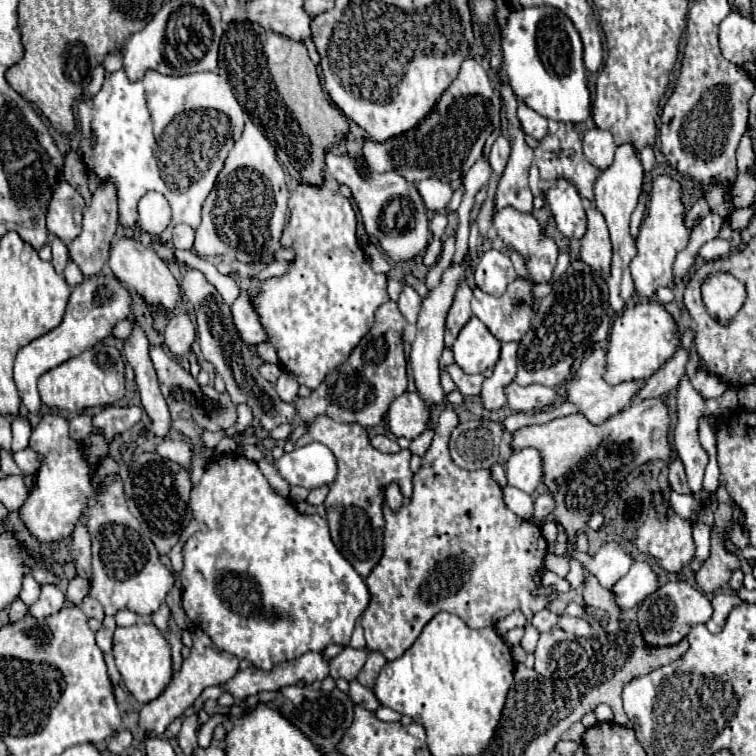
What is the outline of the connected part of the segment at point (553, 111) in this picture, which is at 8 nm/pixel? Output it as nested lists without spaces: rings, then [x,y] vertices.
[[[550,5],[540,7],[524,7],[510,11],[506,23],[502,25],[502,59],[504,59],[504,73],[508,77],[508,85],[516,93],[520,101],[528,107],[544,115],[546,119],[564,121],[564,123],[582,123],[590,115],[590,91],[586,81],[586,69],[582,61],[582,41],[578,31],[574,29],[572,21]]]

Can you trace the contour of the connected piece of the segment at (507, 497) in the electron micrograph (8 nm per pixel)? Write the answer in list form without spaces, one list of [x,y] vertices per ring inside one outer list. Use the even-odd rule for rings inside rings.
[[[510,485],[502,487],[502,493],[504,493],[504,501],[506,501],[508,509],[512,509],[522,519],[530,519],[532,517],[534,503],[532,503],[530,495],[526,495],[524,491],[518,491],[518,489],[510,487]]]

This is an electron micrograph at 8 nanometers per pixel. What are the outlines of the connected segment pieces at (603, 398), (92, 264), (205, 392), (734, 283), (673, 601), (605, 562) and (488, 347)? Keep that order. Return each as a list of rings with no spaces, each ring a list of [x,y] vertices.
[[[594,349],[578,367],[578,371],[574,373],[572,381],[566,385],[566,401],[574,403],[578,407],[578,413],[582,413],[590,423],[598,425],[604,419],[608,419],[610,415],[622,411],[628,403],[632,403],[634,395],[638,393],[640,383],[620,383],[620,385],[608,385],[602,379],[602,371],[606,365],[606,351],[604,349]]]
[[[102,183],[94,191],[94,199],[90,207],[84,211],[84,221],[82,221],[82,233],[68,245],[70,259],[80,267],[84,277],[98,275],[108,261],[110,255],[110,245],[114,239],[114,233],[118,229],[118,207],[116,207],[116,191],[112,183]]]
[[[158,345],[150,347],[150,359],[152,365],[156,369],[158,375],[158,383],[160,383],[160,391],[162,397],[166,399],[170,413],[176,417],[180,413],[180,409],[186,409],[192,413],[194,421],[208,431],[226,431],[228,427],[232,427],[236,423],[236,405],[230,401],[230,397],[226,393],[218,393],[214,387],[200,387],[194,377],[182,369],[182,365],[172,359],[170,355],[166,355],[166,351]]]
[[[718,273],[704,281],[702,297],[710,315],[720,323],[728,323],[744,305],[746,289],[730,273]]]
[[[674,579],[674,581],[668,581],[666,585],[662,585],[656,593],[648,595],[638,611],[636,611],[636,623],[640,627],[640,633],[642,633],[642,639],[644,639],[644,645],[648,649],[654,649],[654,647],[670,647],[670,645],[678,645],[694,625],[698,623],[706,623],[712,615],[712,605],[710,605],[710,599],[694,589],[686,579]]]
[[[604,541],[602,547],[594,557],[586,553],[578,552],[574,549],[568,549],[566,543],[556,544],[554,554],[557,556],[566,556],[570,553],[576,558],[590,573],[594,573],[600,581],[602,587],[612,589],[618,579],[622,579],[630,565],[636,561],[630,551],[626,551],[618,541]]]
[[[474,315],[454,341],[454,361],[466,373],[484,373],[492,369],[500,357],[500,341]]]

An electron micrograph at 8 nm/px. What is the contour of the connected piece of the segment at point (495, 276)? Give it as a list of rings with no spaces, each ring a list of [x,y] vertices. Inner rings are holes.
[[[490,249],[486,251],[476,269],[474,269],[474,279],[476,279],[476,285],[484,291],[484,293],[490,293],[494,297],[500,297],[506,287],[516,279],[516,271],[512,267],[512,261],[506,253],[502,251],[496,251],[496,249]]]

